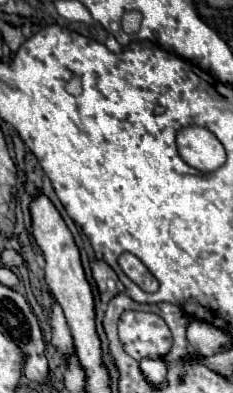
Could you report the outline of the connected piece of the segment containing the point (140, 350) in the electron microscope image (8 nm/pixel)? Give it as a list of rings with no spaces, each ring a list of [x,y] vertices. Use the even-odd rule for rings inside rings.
[[[127,310],[119,318],[117,328],[123,350],[135,360],[141,360],[143,356],[151,360],[163,359],[170,351],[171,330],[157,314]]]

